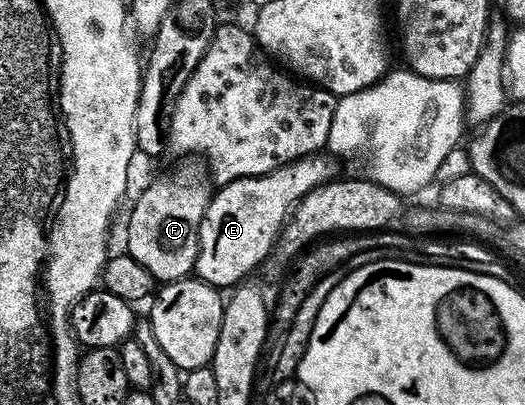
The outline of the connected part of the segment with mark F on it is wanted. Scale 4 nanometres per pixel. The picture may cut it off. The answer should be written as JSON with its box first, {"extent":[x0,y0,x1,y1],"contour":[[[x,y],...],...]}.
{"extent":[126,158,210,282],"contour":[[[192,158],[187,162],[180,162],[173,172],[168,172],[165,176],[157,175],[153,179],[152,184],[146,190],[144,194],[138,200],[131,205],[130,210],[132,213],[128,216],[128,247],[126,247],[126,252],[134,259],[137,260],[144,268],[151,274],[156,282],[167,282],[170,280],[182,280],[185,279],[195,269],[196,267],[196,255],[198,254],[198,238],[200,237],[200,223],[204,217],[204,211],[208,205],[210,199],[210,176],[206,171],[205,165],[201,163],[199,159]]]}

